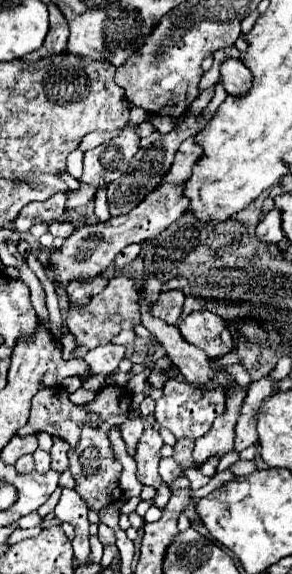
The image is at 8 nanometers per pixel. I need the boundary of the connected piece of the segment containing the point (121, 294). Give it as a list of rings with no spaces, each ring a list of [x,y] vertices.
[[[115,275],[109,279],[107,287],[97,293],[91,303],[87,305],[71,305],[67,313],[67,327],[77,337],[77,351],[75,357],[85,357],[85,353],[97,345],[109,343],[121,329],[133,329],[141,321],[141,305],[139,305],[139,293],[133,285],[133,281],[125,275]]]

